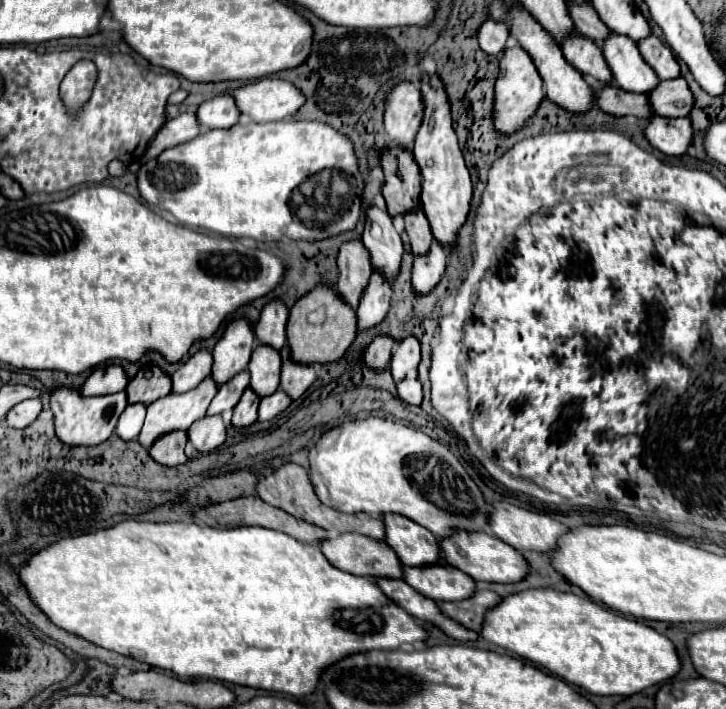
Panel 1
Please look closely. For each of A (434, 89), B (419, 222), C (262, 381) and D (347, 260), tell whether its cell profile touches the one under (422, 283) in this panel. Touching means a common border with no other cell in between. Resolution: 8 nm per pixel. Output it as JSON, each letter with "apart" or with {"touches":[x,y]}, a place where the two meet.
{"A":{"touches":[442,245]},"B":{"touches":[427,253]},"C":"apart","D":"apart"}

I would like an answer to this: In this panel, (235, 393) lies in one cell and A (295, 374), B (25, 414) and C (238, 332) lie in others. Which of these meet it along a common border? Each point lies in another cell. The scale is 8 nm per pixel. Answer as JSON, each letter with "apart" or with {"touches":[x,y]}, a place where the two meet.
{"A":"apart","B":"apart","C":{"touches":[232,376]}}

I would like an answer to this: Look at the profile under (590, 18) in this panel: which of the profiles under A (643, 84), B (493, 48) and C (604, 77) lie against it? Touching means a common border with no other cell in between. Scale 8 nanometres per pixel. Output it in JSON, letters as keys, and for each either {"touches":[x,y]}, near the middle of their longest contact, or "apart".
{"A":{"touches":[606,39]},"B":"apart","C":{"touches":[586,38]}}

